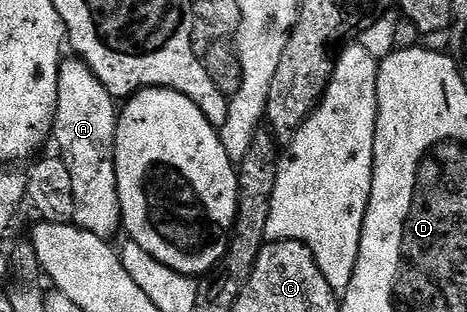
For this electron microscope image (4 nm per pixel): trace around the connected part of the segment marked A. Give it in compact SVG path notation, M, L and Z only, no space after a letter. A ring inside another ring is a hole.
M70 59L61 61L57 79L57 110L53 113L51 136L69 155L67 171L71 173L74 197L79 201L75 208L77 227L109 240L123 224L121 203L117 197L117 167L113 165L119 104L82 59Z

